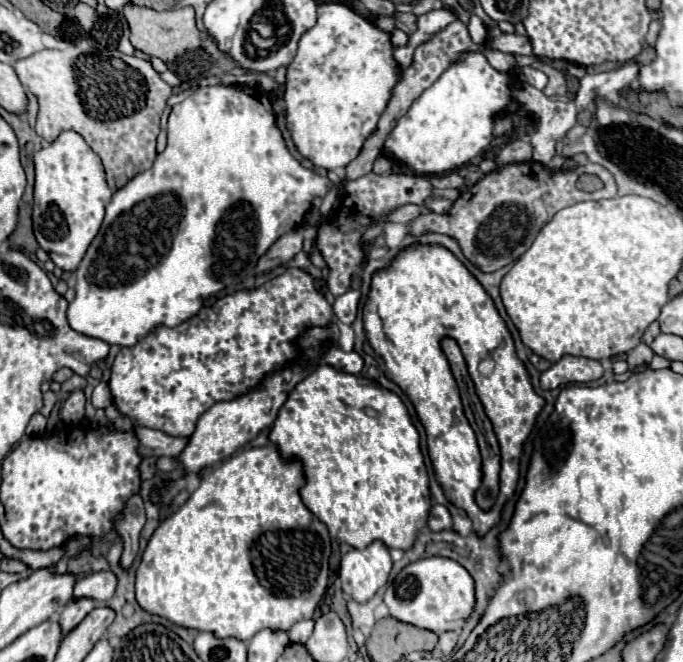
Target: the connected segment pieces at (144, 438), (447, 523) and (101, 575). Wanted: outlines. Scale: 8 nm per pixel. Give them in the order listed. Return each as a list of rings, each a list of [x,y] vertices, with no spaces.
[[[133,428],[137,440],[139,440],[139,448],[137,452],[141,454],[141,458],[149,458],[149,456],[179,456],[181,450],[187,444],[187,438],[171,438],[167,434],[163,434],[161,430],[151,430],[151,428]]]
[[[435,504],[431,508],[431,516],[429,516],[429,524],[427,524],[431,530],[439,532],[439,530],[449,530],[453,526],[453,520],[451,520],[451,514],[445,506],[441,504]]]
[[[101,570],[101,572],[93,572],[85,578],[81,578],[75,584],[75,598],[93,598],[97,602],[107,602],[113,598],[117,588],[117,576],[111,570]]]

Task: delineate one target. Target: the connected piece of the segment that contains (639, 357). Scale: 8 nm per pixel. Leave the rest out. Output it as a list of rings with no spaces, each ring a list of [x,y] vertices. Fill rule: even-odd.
[[[641,342],[639,346],[635,346],[635,348],[627,354],[627,364],[629,364],[629,368],[637,368],[637,366],[649,364],[651,358],[653,358],[653,350],[651,350],[645,342]]]

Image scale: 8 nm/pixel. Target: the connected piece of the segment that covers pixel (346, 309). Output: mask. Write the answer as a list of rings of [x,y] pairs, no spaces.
[[[347,290],[345,294],[337,296],[333,302],[333,312],[335,318],[343,324],[351,324],[357,314],[357,304],[359,304],[359,292],[357,290]]]

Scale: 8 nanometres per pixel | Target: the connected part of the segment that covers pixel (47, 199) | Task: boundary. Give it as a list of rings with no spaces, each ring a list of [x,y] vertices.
[[[61,132],[47,148],[35,157],[33,199],[33,232],[39,246],[51,256],[55,266],[65,272],[75,272],[83,260],[91,240],[97,236],[105,206],[111,200],[111,190],[105,182],[101,158],[77,132]]]

